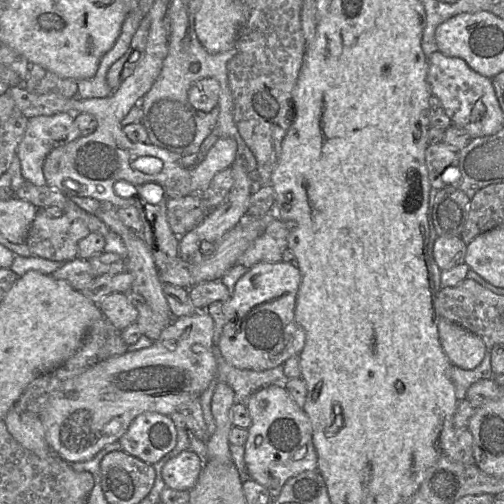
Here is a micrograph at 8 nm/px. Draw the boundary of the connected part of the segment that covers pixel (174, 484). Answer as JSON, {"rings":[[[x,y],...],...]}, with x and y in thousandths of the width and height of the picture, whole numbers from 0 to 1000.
{"rings":[[[371,891],[329,917],[321,948],[329,966],[377,974],[389,960],[399,931],[401,913],[379,891]]]}

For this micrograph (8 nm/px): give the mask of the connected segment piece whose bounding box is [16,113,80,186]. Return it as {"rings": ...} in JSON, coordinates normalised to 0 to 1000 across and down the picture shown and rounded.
{"rings":[[[147,224],[58,234],[32,304],[46,353],[71,369],[89,369],[85,323],[91,310],[101,298],[157,270],[157,258],[147,246]]]}

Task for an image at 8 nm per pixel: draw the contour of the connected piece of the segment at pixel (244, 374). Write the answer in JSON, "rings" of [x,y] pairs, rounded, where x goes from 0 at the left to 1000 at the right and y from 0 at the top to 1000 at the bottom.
{"rings":[[[438,700],[431,704],[431,752],[433,758],[450,760],[464,778],[464,802],[486,802],[492,790],[512,772],[532,764],[563,764],[569,752],[563,746],[562,726],[552,726],[526,736],[502,736],[472,732],[452,722]]]}

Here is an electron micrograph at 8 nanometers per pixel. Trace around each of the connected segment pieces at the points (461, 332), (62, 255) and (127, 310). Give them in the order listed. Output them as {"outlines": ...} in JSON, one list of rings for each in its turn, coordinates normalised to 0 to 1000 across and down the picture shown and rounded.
{"outlines":[[[[871,631],[869,661],[875,687],[899,726],[938,734],[958,714],[964,685],[944,663],[883,631]]],[[[75,415],[58,454],[52,484],[63,506],[103,518],[137,518],[153,510],[155,482],[179,462],[171,442],[127,421],[119,431],[101,431]]],[[[224,579],[194,601],[204,627],[242,657],[270,639],[274,617],[246,579]]]]}

